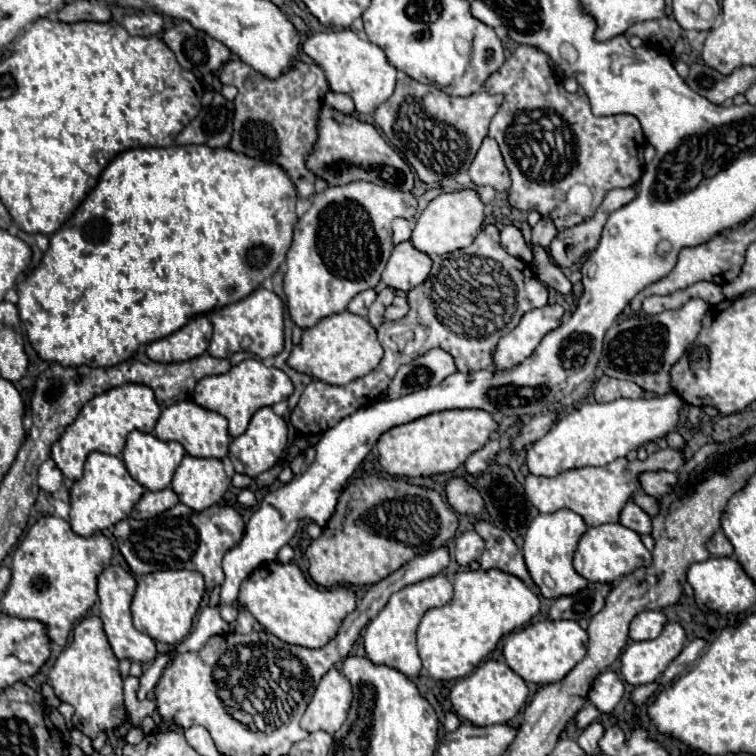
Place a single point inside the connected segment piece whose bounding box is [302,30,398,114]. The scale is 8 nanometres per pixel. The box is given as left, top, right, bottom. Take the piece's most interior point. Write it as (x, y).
(355, 67)

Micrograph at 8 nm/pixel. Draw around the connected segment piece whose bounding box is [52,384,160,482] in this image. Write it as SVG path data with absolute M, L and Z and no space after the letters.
M124 384L118 388L110 388L104 394L92 398L78 414L76 422L66 428L62 438L52 446L52 460L60 468L60 472L76 482L84 472L84 462L92 452L120 456L126 444L126 436L132 430L152 432L156 420L160 416L160 408L154 400L154 392L142 384Z

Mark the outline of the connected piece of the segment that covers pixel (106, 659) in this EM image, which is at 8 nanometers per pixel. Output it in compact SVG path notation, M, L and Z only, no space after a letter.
M86 616L76 624L72 642L64 648L48 674L48 684L54 688L62 702L74 706L76 712L72 716L72 724L88 738L96 738L100 732L112 730L124 720L126 712L118 660L106 640L102 620L98 616Z

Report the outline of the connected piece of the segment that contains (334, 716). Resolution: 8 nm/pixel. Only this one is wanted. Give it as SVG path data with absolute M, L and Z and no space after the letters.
M332 668L320 680L302 716L300 726L306 732L324 730L328 734L334 734L348 718L350 702L352 702L352 686L348 684L348 678L340 674L336 668Z

